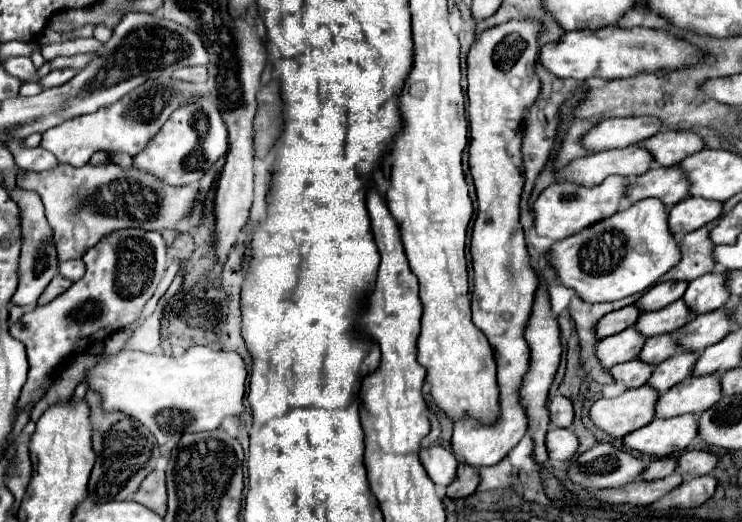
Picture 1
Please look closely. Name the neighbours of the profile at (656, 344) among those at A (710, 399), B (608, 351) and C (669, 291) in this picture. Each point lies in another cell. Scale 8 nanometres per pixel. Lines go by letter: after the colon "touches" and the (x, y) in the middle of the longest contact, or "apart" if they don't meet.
A: apart
B: touches (641, 348)
C: apart

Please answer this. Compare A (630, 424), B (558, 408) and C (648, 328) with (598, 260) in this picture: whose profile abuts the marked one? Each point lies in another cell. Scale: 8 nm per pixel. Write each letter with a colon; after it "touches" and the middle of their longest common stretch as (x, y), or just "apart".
A: apart
B: apart
C: apart

